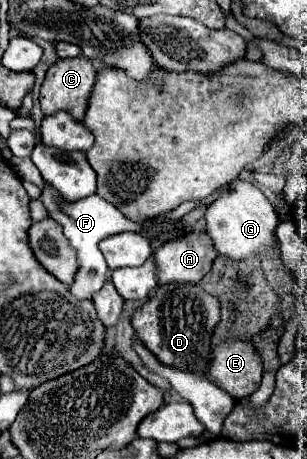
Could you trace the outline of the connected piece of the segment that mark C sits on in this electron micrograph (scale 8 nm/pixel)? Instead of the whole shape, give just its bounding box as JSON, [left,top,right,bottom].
[40,59,96,121]

